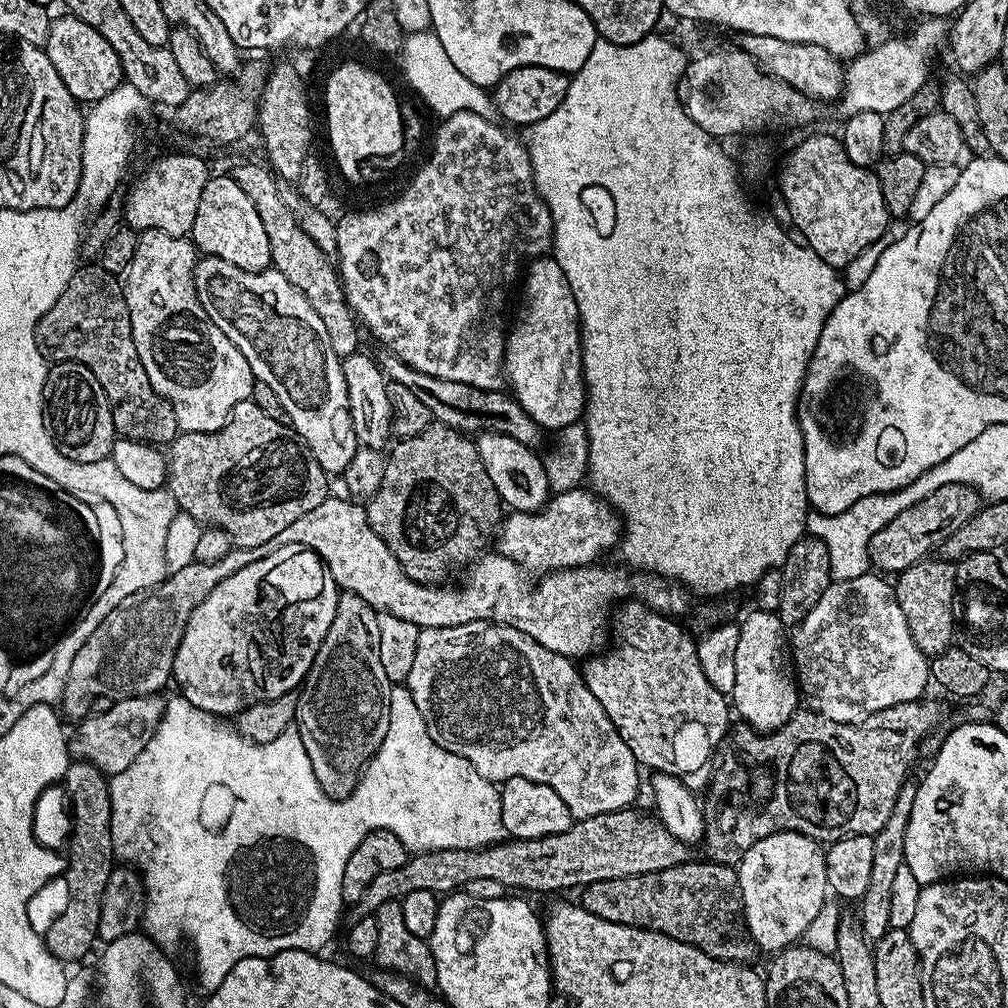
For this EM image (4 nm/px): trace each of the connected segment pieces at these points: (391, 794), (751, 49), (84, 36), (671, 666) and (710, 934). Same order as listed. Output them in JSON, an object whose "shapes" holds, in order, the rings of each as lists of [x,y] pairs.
{"shapes":[[[[407,686],[393,687],[390,694],[390,730],[382,742],[382,746],[364,766],[362,779],[349,796],[340,799],[326,795],[318,778],[314,774],[314,766],[310,762],[310,754],[306,754],[306,746],[300,737],[299,727],[293,726],[278,734],[270,742],[254,742],[241,736],[231,723],[223,722],[212,713],[194,706],[183,694],[167,697],[164,700],[164,716],[160,725],[154,730],[150,742],[117,776],[108,781],[110,802],[112,803],[112,855],[117,861],[128,866],[135,866],[142,873],[142,883],[146,903],[142,917],[142,928],[149,937],[160,946],[176,944],[183,938],[184,932],[192,939],[192,948],[196,951],[196,976],[200,979],[200,988],[204,994],[210,994],[222,986],[222,978],[242,962],[242,958],[255,956],[273,956],[282,950],[302,950],[303,952],[319,953],[332,940],[336,927],[340,924],[340,908],[345,907],[342,898],[342,870],[346,870],[346,862],[350,862],[350,854],[358,850],[358,842],[371,832],[393,832],[408,847],[409,853],[433,852],[434,850],[466,850],[467,848],[487,848],[489,844],[499,844],[505,839],[506,833],[502,826],[502,806],[500,790],[493,781],[482,778],[466,758],[453,752],[447,752],[434,738],[430,738],[430,730],[418,710],[414,706],[414,698]]],[[[749,32],[737,33],[732,40],[735,47],[743,50],[756,62],[764,64],[765,69],[778,75],[782,80],[797,87],[799,91],[813,98],[815,101],[837,101],[842,92],[844,82],[845,65],[839,57],[836,57],[822,46],[814,46],[813,43],[786,42],[784,39],[771,38],[769,35],[756,35]]],[[[71,14],[55,17],[48,31],[43,50],[54,62],[54,70],[66,82],[66,90],[77,102],[99,102],[106,98],[115,88],[119,88],[124,80],[122,62],[118,62],[118,54],[114,54],[114,46],[94,30],[86,22]]],[[[624,602],[619,608],[620,613],[616,616],[616,641],[612,644],[612,652],[605,656],[593,655],[583,661],[582,675],[586,686],[590,694],[594,694],[598,702],[602,702],[602,710],[606,710],[622,742],[630,746],[637,765],[645,769],[648,767],[653,773],[673,775],[693,790],[707,789],[714,771],[712,759],[715,758],[720,743],[723,740],[725,743],[730,732],[729,701],[725,693],[714,690],[706,674],[702,674],[696,640],[690,633],[684,632],[678,625],[680,623],[662,612],[653,612],[639,602]]],[[[685,862],[657,872],[647,872],[641,876],[614,878],[587,885],[583,889],[582,906],[590,914],[606,922],[618,922],[631,928],[645,928],[647,932],[661,932],[663,936],[674,938],[683,944],[694,946],[716,960],[748,962],[754,953],[754,945],[744,927],[742,905],[740,903],[740,878],[735,867],[707,862],[692,864]]]]}

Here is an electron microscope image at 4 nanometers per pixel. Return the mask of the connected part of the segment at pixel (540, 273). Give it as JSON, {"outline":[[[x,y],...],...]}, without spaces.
{"outline":[[[548,254],[535,257],[522,276],[524,301],[504,341],[504,370],[513,400],[541,430],[559,430],[584,414],[584,367],[580,361],[580,315],[562,266]]]}

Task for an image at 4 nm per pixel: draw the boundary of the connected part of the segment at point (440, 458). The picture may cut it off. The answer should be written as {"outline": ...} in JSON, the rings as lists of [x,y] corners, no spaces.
{"outline":[[[433,422],[428,425],[426,430],[422,430],[422,434],[414,434],[405,440],[397,439],[395,443],[396,445],[391,445],[390,451],[392,450],[392,453],[390,451],[387,453],[384,462],[386,474],[382,474],[382,486],[378,486],[378,490],[367,501],[368,521],[374,530],[374,534],[378,534],[378,538],[382,538],[382,542],[386,542],[386,546],[390,546],[394,558],[398,558],[402,570],[406,570],[406,574],[411,580],[416,580],[420,584],[440,586],[445,583],[444,575],[451,568],[456,568],[459,564],[464,564],[463,566],[471,565],[487,549],[484,547],[490,544],[502,520],[502,511],[500,512],[502,501],[498,490],[494,490],[494,482],[490,482],[490,474],[486,474],[486,466],[482,466],[482,458],[478,458],[475,439],[469,438],[465,433],[454,430],[445,424]]]}

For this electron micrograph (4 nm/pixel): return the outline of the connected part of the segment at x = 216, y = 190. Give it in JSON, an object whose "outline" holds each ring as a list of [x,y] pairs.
{"outline":[[[213,175],[206,182],[206,190],[202,190],[202,198],[198,202],[198,214],[194,214],[194,226],[190,233],[190,239],[196,246],[197,253],[204,256],[222,258],[234,266],[238,266],[247,272],[265,271],[272,263],[270,254],[270,238],[266,238],[266,230],[262,227],[262,218],[258,218],[258,210],[254,202],[250,202],[250,194],[234,182],[231,175]]]}

